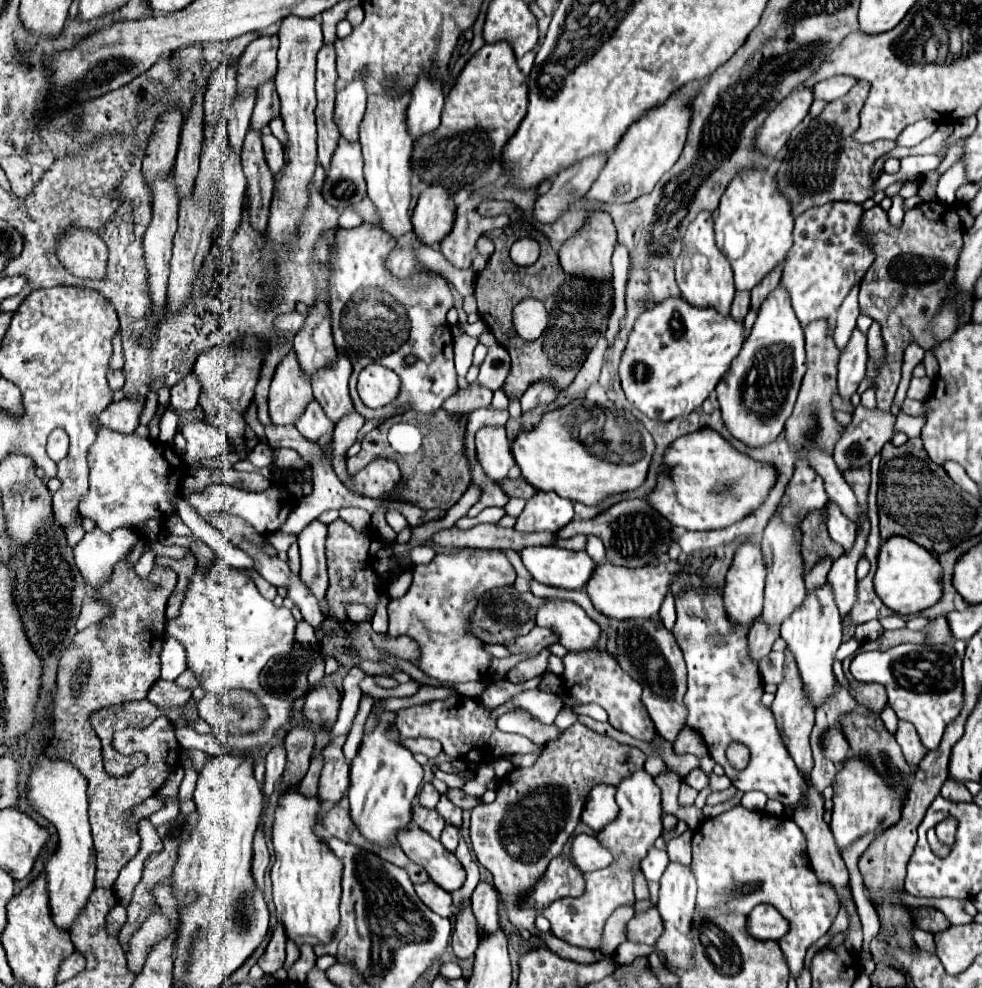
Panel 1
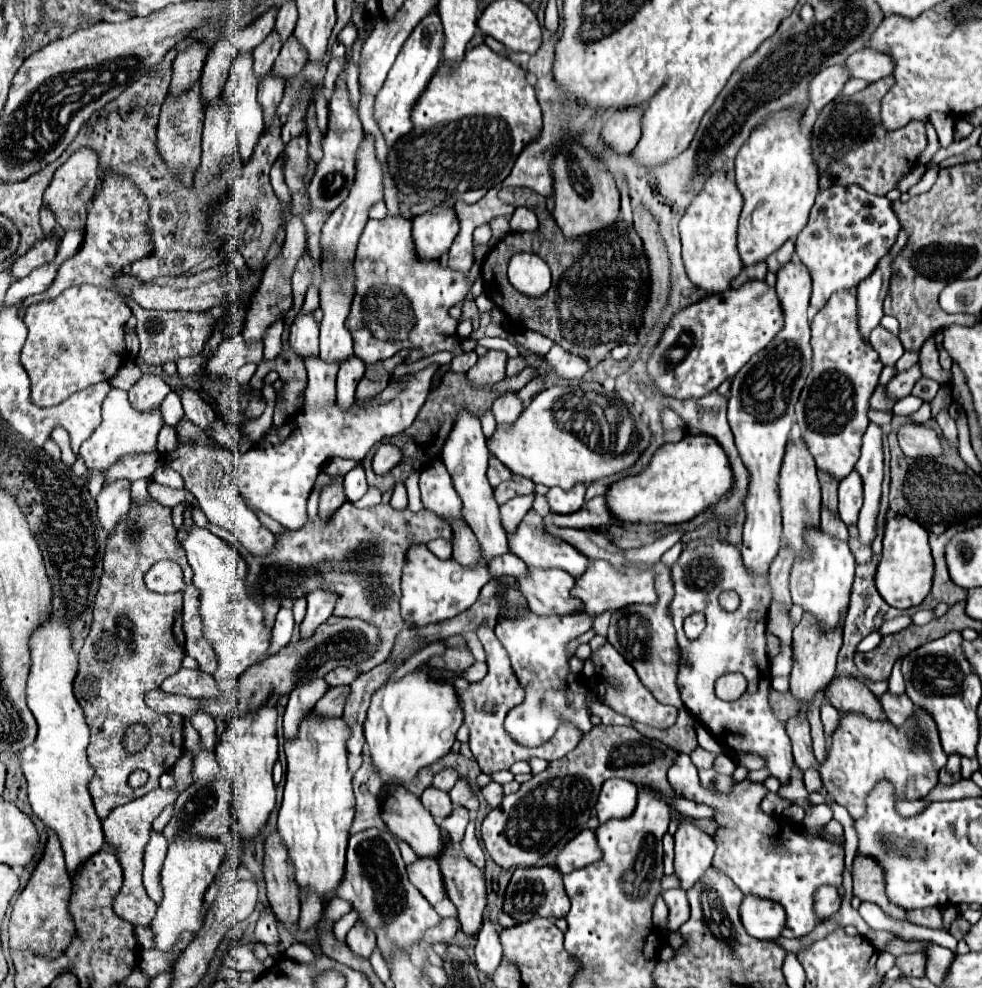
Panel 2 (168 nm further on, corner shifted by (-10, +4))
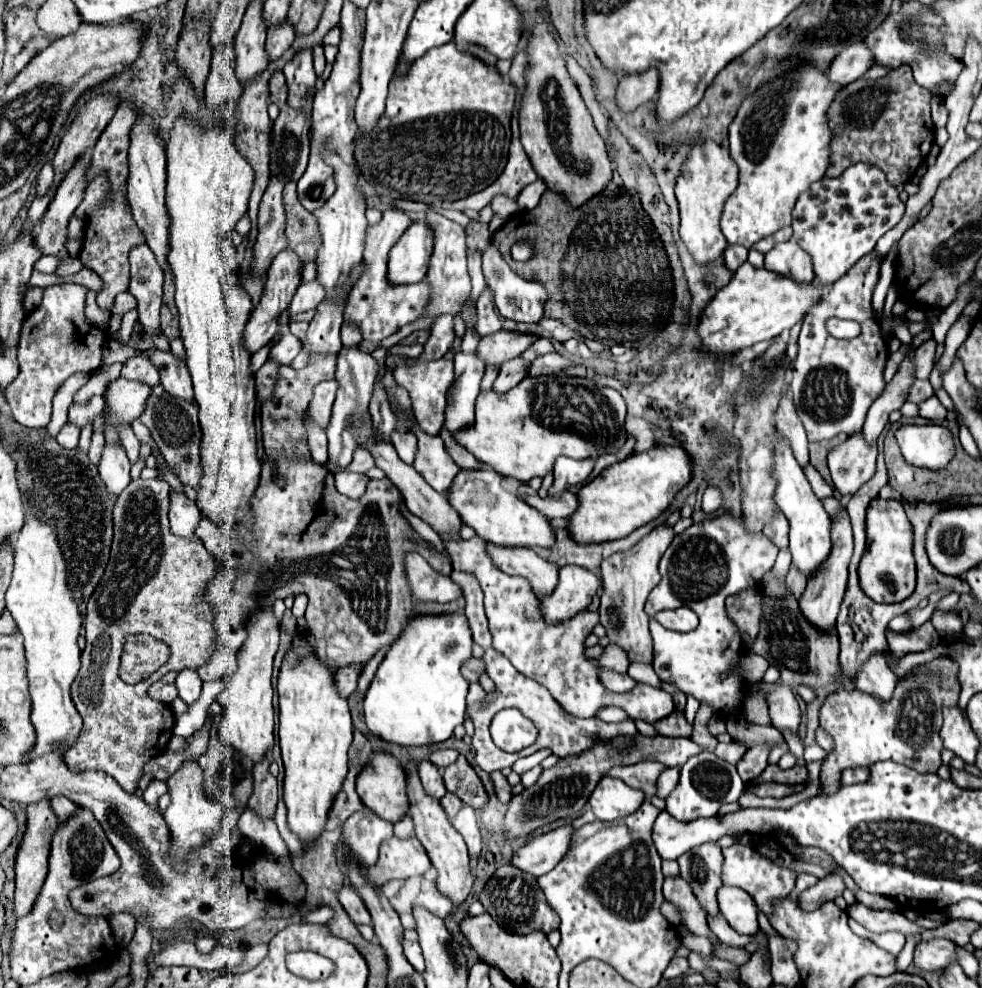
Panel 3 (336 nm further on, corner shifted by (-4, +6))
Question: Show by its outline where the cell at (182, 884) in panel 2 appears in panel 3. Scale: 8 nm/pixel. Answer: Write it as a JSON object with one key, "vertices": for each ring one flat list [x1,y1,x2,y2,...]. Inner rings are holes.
{"vertices":[[189,759,185,761,169,779,167,779,167,789,169,789,169,795,171,795,171,803,167,807,167,811,163,813,165,815,165,821,171,829,171,835,173,835,173,857,177,861,177,867,175,871,181,871,181,861,185,859,185,855,197,847,197,845,203,845,203,841,209,841,211,837,217,835,219,827,221,827,221,817,225,813,225,807,207,797,205,795,205,787,203,787,203,769,199,767,197,759]]}

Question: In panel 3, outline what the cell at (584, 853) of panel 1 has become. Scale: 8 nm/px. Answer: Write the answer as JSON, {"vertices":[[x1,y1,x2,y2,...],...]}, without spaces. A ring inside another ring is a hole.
{"vertices":[[567,825,533,837,513,853,511,857,513,867,535,877,549,873,559,863,559,859,563,859,563,855,569,851,571,835,573,827]]}

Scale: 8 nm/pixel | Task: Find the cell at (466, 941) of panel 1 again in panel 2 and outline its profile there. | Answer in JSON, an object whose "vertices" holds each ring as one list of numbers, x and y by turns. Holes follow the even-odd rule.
{"vertices":[[447,839,447,849,445,849,443,857,439,859,439,867,441,867,443,879,445,879,447,895,459,911,459,923,461,923,465,937,477,937,477,933,481,929,481,921,483,921,483,911,485,911,485,877,483,877,483,871,479,871,471,861,467,861,463,851,459,847,453,847,449,839]]}

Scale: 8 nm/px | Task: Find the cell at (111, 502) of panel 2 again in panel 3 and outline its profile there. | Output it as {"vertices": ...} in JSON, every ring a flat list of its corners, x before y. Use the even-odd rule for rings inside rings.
{"vertices":[[121,441,105,445,99,461,99,475,111,495,119,495,130,483,130,461]]}

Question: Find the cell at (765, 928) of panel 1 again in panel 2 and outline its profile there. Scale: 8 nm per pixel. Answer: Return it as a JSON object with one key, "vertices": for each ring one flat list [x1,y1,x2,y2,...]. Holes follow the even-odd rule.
{"vertices":[[745,897,739,911,741,921,751,937,771,941,781,935,785,923,785,911,779,903,771,903,759,897]]}

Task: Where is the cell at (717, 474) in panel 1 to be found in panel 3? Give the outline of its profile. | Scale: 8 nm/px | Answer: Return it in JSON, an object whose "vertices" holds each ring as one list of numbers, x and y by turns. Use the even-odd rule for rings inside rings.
{"vertices":[[653,447,603,469,599,477,577,491,579,505,577,513,573,513,567,523,569,537,579,545,591,545,629,535,633,529,659,517,669,507,675,493,689,481,689,475,689,455,679,447]]}

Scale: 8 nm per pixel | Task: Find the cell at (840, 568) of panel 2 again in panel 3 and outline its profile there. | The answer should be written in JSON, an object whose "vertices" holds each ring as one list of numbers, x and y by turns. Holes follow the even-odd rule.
{"vertices":[[775,431,773,435,773,477,777,477,777,489,775,489,775,503,789,519,789,549,793,553,793,565,809,579,815,575,817,567,829,557,831,549,831,535,829,535,829,515,823,509,821,501,813,493,801,465,795,461,793,451,789,445,785,445,785,437]]}

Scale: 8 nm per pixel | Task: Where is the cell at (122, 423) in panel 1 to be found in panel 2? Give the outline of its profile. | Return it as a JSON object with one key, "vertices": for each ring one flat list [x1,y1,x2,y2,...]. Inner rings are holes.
{"vertices":[[143,375,131,389,129,389,129,403,137,411,151,411,161,405,167,397,171,387,159,375]]}

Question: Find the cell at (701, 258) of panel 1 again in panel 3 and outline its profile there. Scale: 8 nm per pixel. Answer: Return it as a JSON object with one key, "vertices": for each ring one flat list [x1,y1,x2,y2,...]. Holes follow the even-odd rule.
{"vertices":[[705,139,703,143,693,143,687,159,683,161,681,173,675,183,675,195,681,209,681,239,685,241,693,259,701,265,709,265,717,257,723,255,727,241,719,229,719,217,725,205,725,199,737,187,737,165,731,159,729,151,715,143,713,139]]}

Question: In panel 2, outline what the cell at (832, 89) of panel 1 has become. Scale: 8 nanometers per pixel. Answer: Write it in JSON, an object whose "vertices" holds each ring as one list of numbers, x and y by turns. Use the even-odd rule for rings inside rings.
{"vertices":[[861,49,861,51,853,53,851,57,847,57,845,67,847,67,851,79,863,79,869,83,879,81,879,79,891,75,891,71,893,71,891,59,873,49]]}

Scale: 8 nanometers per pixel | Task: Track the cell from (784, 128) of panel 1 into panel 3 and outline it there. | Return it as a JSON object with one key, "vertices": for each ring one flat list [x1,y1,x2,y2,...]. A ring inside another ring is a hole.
{"vertices":[[861,41,857,45,845,47,833,59,827,75,833,83,849,85,855,79,863,77,871,67,873,67,873,53,869,53,869,47,865,45,865,41]]}

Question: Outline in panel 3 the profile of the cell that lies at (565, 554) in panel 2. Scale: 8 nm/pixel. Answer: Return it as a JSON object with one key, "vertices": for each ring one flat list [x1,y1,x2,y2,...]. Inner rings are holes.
{"vertices":[[461,469,449,491,447,499,453,509,459,513,461,521,477,531,477,535,489,543,507,545,507,547,531,547,531,549,549,549,555,541,553,529,547,519,521,501,517,495,503,489,503,477,493,469]]}

